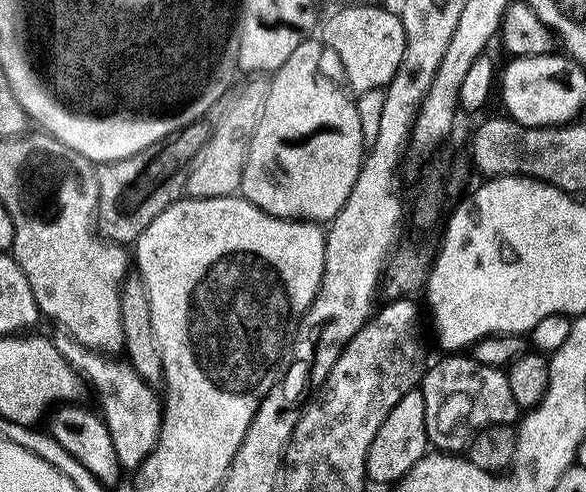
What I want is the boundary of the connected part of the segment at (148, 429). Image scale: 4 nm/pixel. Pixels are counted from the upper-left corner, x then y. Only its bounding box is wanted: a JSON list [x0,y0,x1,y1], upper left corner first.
[55,334,163,469]

